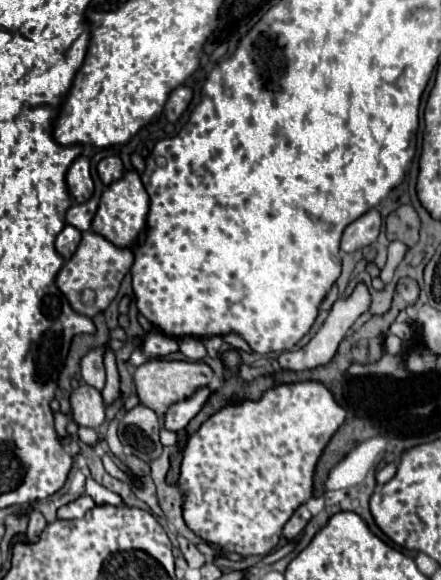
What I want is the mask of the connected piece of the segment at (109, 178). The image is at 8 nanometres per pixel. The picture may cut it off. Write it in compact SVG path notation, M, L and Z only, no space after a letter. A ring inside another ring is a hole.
M116 155L104 157L104 159L98 163L96 171L98 171L102 183L104 183L104 185L110 185L110 183L114 183L114 181L118 181L118 179L122 177L122 161L120 161L120 157L116 157Z

